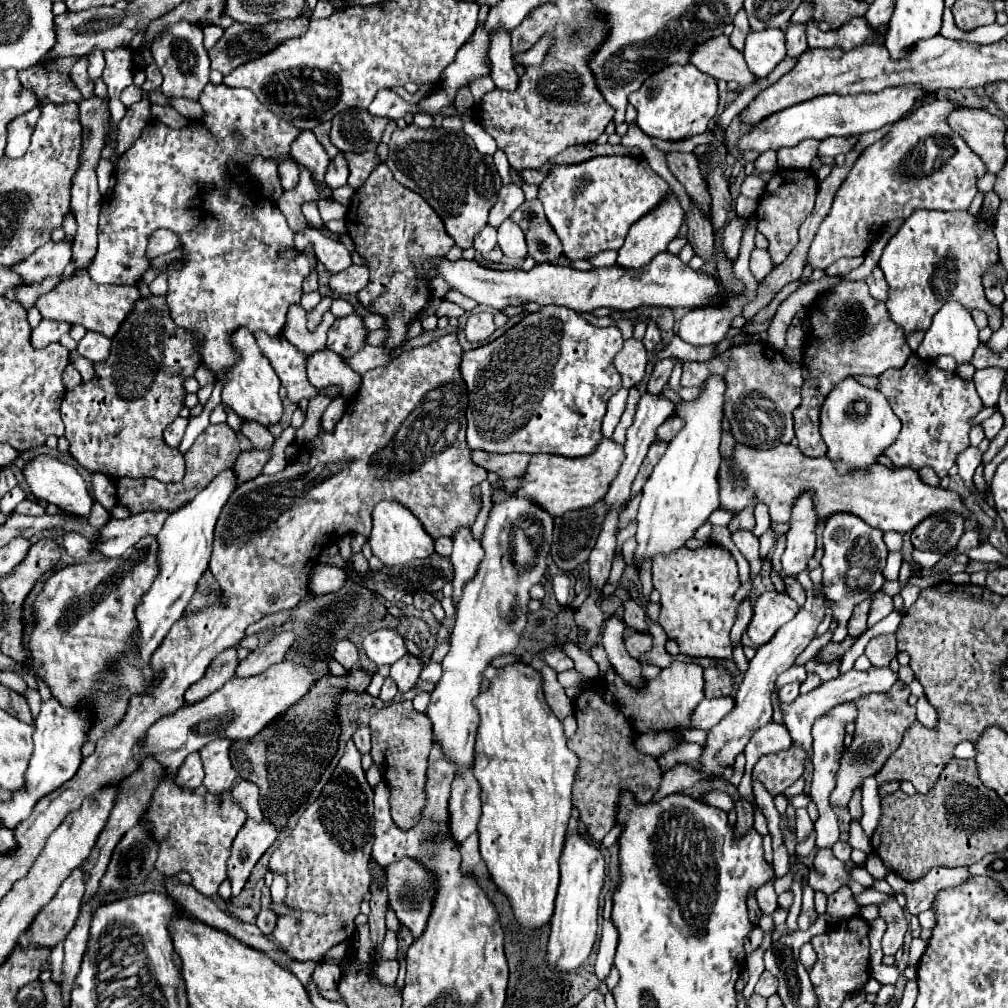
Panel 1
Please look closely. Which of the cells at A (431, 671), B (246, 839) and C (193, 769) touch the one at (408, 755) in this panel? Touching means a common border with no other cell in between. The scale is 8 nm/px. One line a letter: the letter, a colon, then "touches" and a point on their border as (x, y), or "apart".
A: apart
B: apart
C: apart

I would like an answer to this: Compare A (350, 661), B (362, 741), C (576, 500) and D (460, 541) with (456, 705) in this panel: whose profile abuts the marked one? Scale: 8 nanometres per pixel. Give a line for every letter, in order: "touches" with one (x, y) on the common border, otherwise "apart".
A: apart
B: apart
C: touches (536, 502)
D: touches (475, 571)

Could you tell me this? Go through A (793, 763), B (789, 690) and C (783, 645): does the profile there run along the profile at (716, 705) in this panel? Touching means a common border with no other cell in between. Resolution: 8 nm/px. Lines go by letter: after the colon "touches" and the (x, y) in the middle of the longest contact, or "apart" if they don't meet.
A: apart
B: apart
C: touches (725, 715)

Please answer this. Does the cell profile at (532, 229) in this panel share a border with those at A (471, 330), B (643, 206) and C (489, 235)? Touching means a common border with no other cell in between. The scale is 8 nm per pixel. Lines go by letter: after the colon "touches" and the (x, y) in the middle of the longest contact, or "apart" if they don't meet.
A: apart
B: touches (551, 224)
C: apart

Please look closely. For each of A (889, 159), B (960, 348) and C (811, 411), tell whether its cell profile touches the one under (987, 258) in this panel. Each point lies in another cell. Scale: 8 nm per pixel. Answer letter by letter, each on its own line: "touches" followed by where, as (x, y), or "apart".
A: touches (935, 209)
B: touches (943, 305)
C: touches (893, 321)

